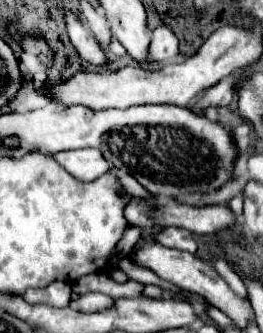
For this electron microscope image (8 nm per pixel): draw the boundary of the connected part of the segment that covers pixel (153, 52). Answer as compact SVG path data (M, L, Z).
M158 27L152 31L150 41L150 59L152 61L168 61L178 57L178 39L168 27Z

